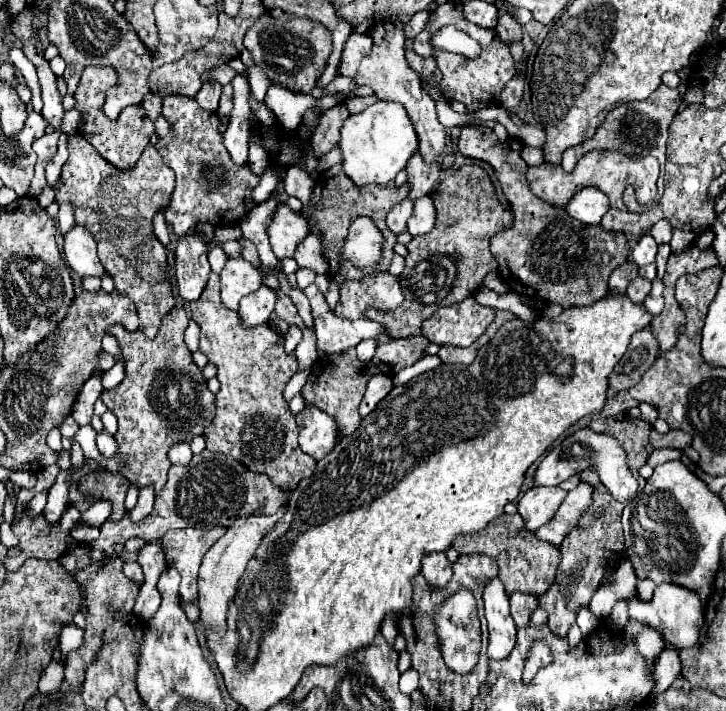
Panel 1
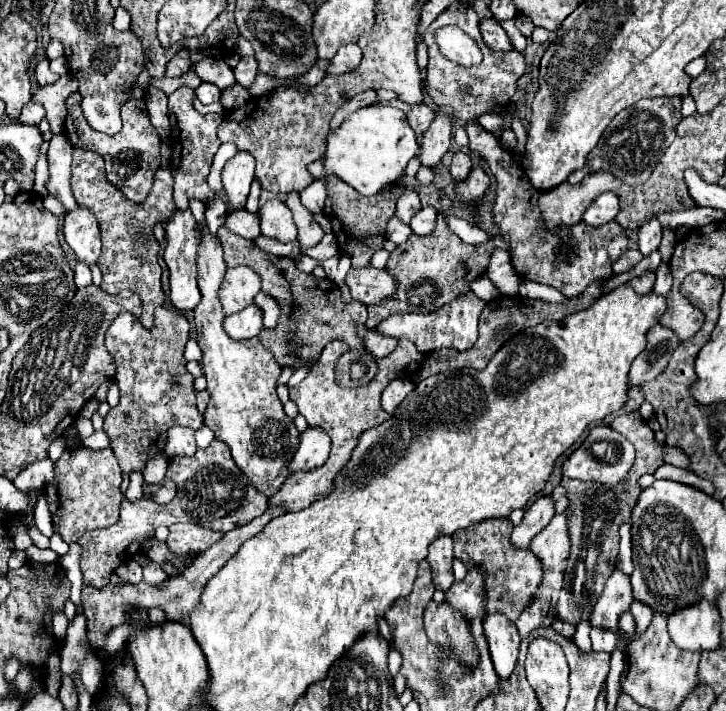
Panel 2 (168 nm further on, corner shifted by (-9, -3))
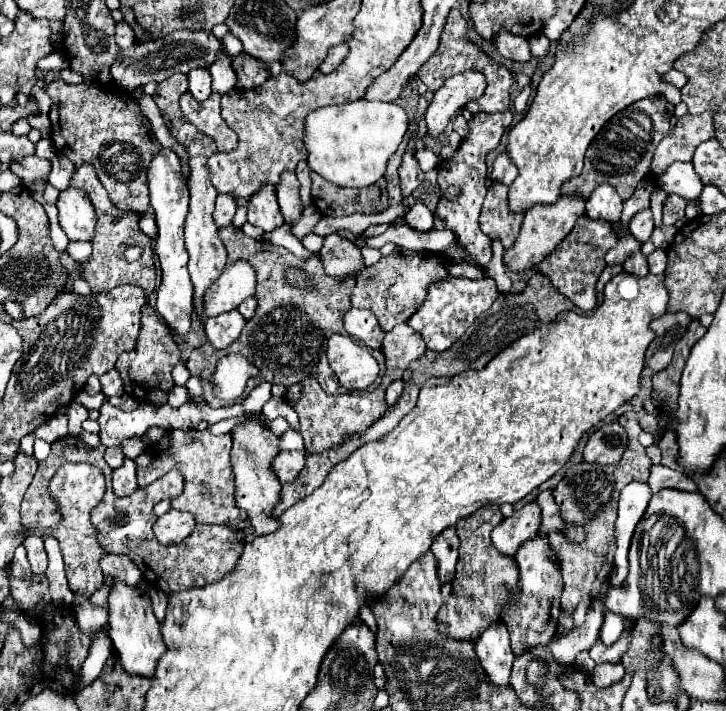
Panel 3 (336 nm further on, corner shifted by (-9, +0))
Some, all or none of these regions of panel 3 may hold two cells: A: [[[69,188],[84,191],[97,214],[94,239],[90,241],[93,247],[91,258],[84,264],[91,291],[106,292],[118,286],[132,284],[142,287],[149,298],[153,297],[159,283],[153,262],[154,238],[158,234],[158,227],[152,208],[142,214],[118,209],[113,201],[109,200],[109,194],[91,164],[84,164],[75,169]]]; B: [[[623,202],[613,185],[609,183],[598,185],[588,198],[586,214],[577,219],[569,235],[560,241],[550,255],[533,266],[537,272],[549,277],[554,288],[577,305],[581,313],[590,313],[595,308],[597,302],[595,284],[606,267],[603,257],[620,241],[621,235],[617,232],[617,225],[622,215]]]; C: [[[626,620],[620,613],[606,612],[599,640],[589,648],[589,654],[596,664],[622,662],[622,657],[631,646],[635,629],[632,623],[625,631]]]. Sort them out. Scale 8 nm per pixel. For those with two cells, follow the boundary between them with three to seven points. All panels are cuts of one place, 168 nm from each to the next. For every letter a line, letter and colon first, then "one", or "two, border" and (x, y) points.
A: two, border (142, 214), (138, 226), (153, 238)
B: two, border (586, 213), (591, 218), (609, 220), (616, 225)
C: two, border (624, 630), (611, 644), (606, 644), (599, 640)

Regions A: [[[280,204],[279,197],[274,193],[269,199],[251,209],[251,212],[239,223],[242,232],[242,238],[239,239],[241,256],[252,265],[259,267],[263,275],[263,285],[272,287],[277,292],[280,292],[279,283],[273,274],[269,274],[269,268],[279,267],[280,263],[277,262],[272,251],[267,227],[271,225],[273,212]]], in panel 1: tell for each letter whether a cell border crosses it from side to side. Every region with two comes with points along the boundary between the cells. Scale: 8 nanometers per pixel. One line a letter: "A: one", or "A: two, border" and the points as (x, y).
A: two, border (240, 238), (245, 238), (256, 248), (260, 266)

